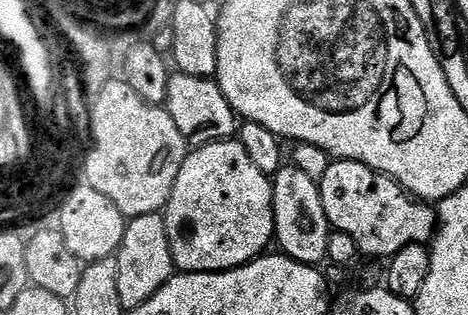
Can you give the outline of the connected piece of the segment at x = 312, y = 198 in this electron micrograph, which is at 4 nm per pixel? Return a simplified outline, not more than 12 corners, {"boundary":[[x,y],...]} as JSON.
{"boundary":[[297,166],[272,175],[273,233],[288,258],[328,259],[321,187]]}

